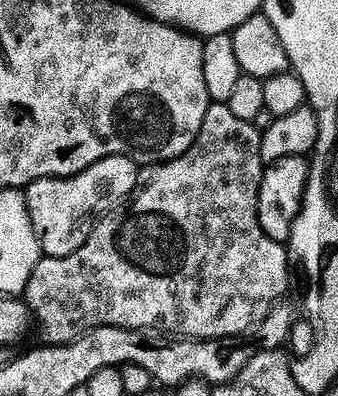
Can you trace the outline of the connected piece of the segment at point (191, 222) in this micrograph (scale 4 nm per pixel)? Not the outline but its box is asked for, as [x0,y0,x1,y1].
[22,102,288,345]

